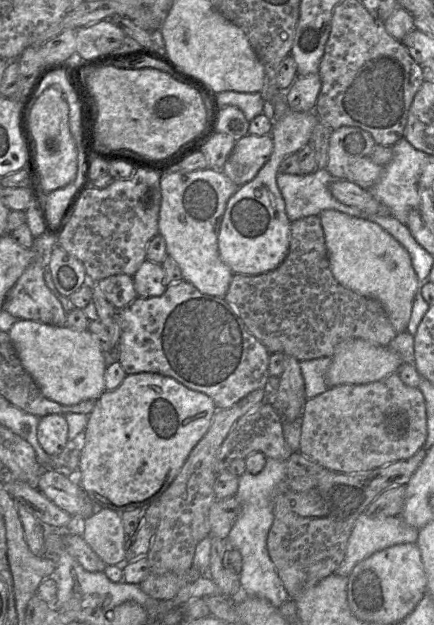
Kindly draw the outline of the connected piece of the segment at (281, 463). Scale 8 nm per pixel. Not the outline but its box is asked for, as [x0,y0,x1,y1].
[227,458,291,607]

